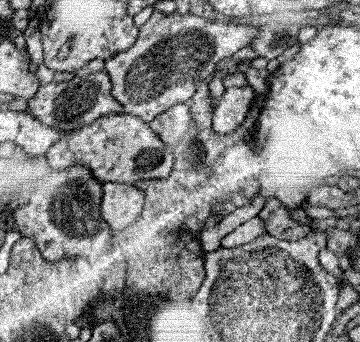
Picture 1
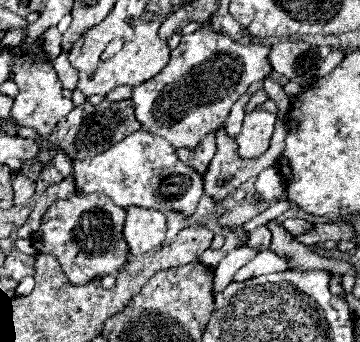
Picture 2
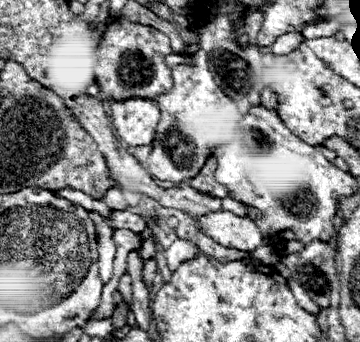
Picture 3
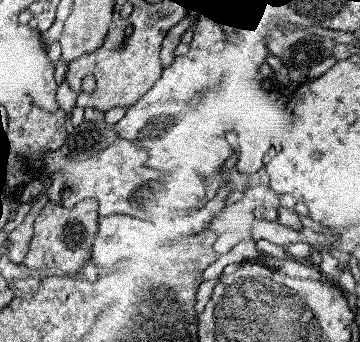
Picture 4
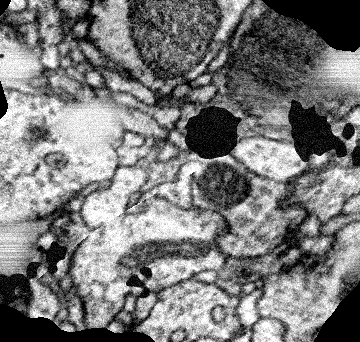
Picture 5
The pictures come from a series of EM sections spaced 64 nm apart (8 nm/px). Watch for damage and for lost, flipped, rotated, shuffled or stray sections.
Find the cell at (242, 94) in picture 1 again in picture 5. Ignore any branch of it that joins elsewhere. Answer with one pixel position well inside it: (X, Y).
(106, 206)

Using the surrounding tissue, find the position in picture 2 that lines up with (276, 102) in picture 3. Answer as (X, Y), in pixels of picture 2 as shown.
(125, 92)

